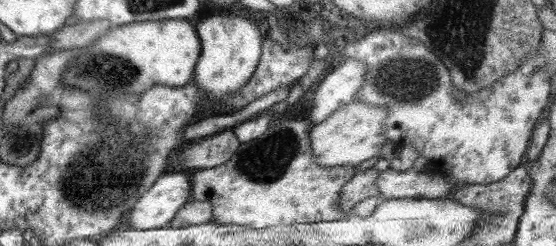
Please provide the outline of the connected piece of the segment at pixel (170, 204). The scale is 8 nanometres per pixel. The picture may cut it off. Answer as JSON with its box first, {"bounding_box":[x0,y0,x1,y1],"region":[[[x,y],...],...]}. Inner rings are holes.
{"bounding_box":[125,170,191,229],"region":[[[170,170],[132,207],[125,222],[133,229],[169,227],[181,206],[191,201],[191,181],[184,172]]]}

